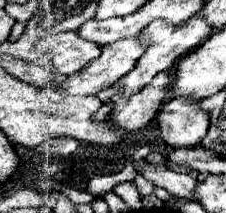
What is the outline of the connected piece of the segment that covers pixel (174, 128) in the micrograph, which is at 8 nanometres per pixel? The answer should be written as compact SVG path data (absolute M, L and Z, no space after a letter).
M175 97L167 101L157 115L159 131L169 147L195 147L209 129L209 113L199 107L199 101Z

